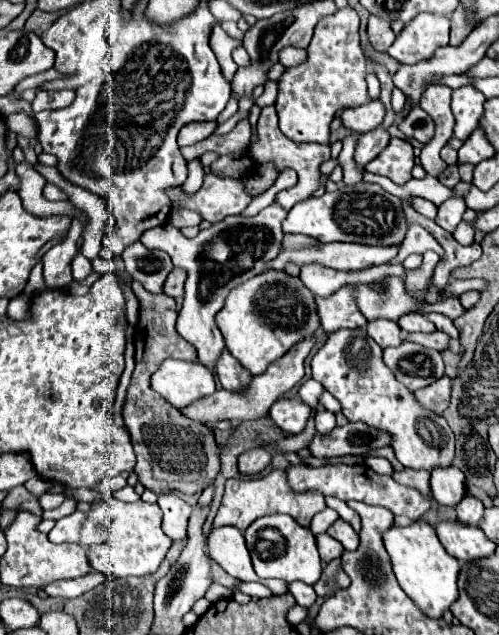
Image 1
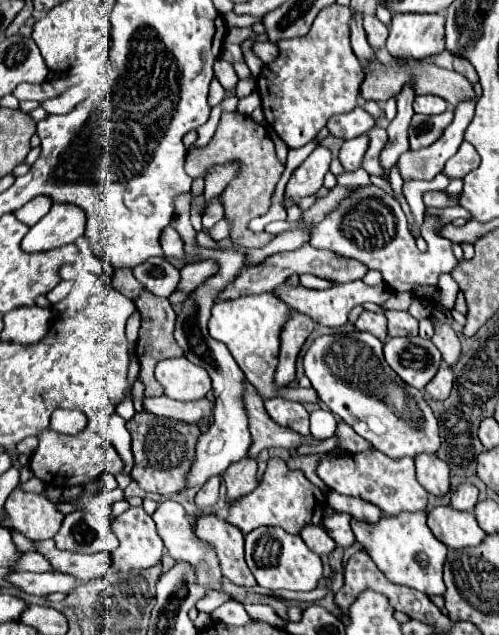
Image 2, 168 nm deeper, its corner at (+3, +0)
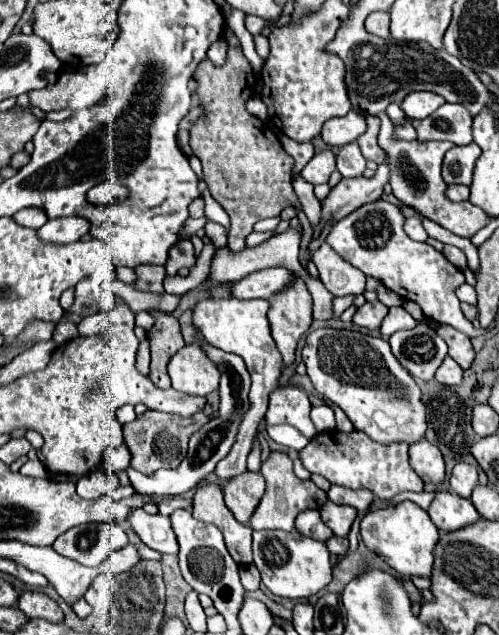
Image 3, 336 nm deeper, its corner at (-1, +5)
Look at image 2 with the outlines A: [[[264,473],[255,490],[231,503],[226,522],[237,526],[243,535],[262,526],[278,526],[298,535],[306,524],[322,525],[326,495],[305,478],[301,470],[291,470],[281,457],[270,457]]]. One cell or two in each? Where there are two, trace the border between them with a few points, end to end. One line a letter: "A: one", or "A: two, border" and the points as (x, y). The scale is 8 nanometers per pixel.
A: one

